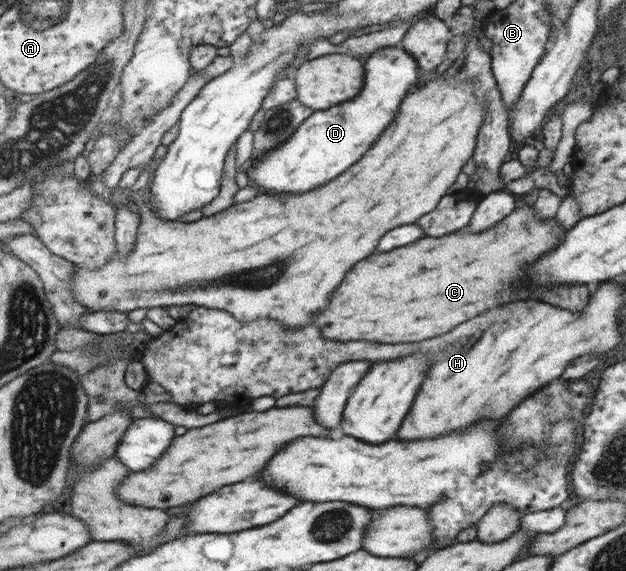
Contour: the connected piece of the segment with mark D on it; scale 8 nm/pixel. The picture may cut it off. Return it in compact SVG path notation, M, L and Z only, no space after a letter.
M395 46L373 51L362 63L365 65L365 80L362 82L362 90L358 92L359 96L330 109L313 111L297 126L297 129L283 145L268 150L259 159L253 156L252 162L245 171L249 184L257 185L257 188L261 188L261 193L269 192L266 195L285 195L289 192L311 190L311 188L317 188L317 186L325 184L327 180L335 178L343 170L347 170L351 164L355 164L365 154L365 150L369 150L369 146L375 142L375 138L379 137L387 124L391 124L391 120L394 120L399 110L399 104L403 102L403 97L407 96L409 90L415 88L418 64L405 49Z

